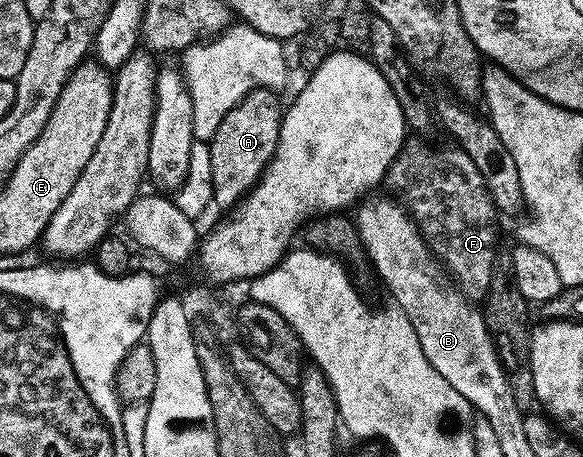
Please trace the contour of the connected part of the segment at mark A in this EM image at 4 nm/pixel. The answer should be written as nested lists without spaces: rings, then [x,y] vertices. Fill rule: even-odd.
[[[258,89],[233,109],[220,123],[220,131],[209,142],[214,172],[215,206],[233,210],[250,196],[255,185],[262,180],[267,166],[278,149],[284,107],[273,90]]]

